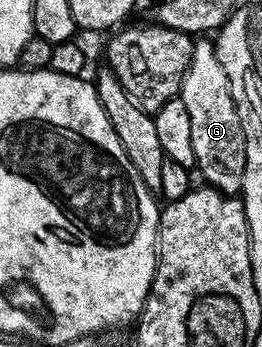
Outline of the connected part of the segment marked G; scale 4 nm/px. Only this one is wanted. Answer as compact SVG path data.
M195 41L192 60L182 78L180 97L188 107L192 120L192 152L194 166L204 172L206 185L223 194L241 195L242 177L246 171L246 141L240 116L236 112L230 81L224 72L224 64L218 59L218 47L213 41Z

